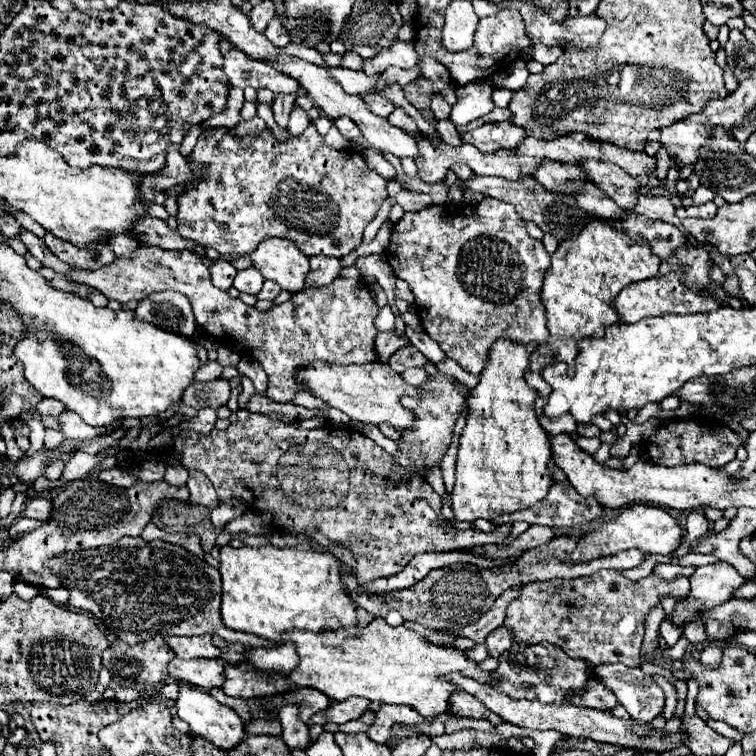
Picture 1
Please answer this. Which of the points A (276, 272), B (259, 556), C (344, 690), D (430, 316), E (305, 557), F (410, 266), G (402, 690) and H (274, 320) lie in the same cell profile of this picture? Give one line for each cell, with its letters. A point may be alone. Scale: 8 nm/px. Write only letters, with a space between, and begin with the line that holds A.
A
B E
C G
D F
H

